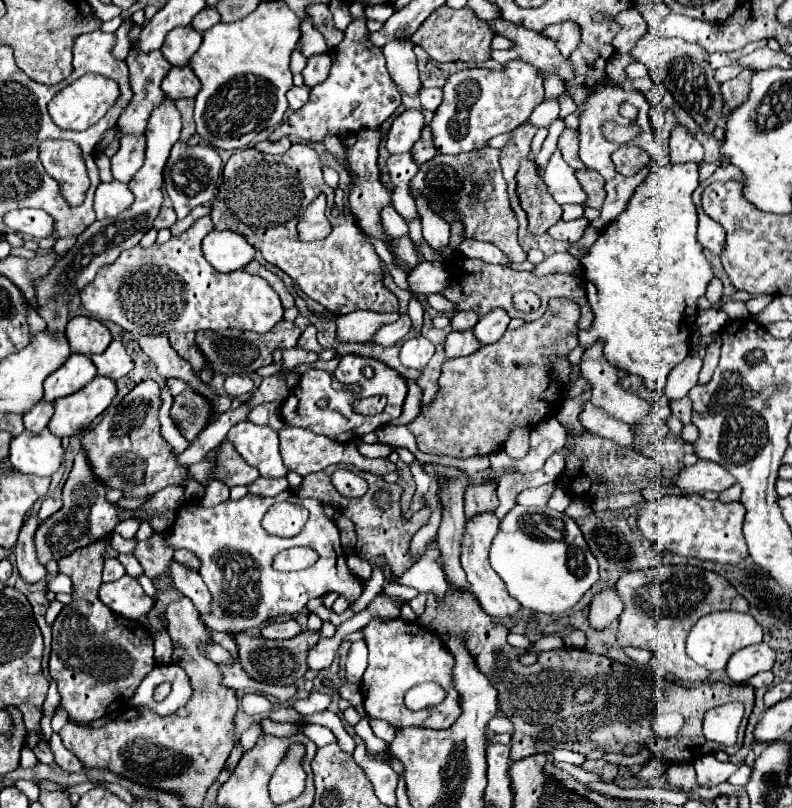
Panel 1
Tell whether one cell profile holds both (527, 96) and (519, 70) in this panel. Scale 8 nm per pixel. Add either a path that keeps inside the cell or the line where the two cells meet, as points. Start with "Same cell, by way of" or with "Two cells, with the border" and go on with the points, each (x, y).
Same cell, by way of (531, 81)

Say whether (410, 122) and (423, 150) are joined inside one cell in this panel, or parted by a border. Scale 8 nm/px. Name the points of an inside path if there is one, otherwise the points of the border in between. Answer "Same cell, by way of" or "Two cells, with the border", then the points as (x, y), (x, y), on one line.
Two cells, with the border (411, 153), (412, 146), (414, 146), (414, 144), (418, 141), (418, 138), (420, 138), (421, 131), (424, 129), (425, 125)

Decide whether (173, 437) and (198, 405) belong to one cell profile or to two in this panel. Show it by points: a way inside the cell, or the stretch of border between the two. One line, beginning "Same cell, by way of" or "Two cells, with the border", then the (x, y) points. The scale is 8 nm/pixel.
Two cells, with the border (174, 398), (170, 410), (172, 420), (174, 420), (176, 426), (180, 429), (182, 436), (184, 436), (184, 438), (186, 438), (186, 440), (189, 441)

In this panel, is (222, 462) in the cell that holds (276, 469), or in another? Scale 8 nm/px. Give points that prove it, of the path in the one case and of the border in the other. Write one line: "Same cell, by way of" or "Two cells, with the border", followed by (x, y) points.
Two cells, with the border (226, 439), (234, 445), (236, 452), (252, 468), (255, 468), (257, 473), (260, 473), (260, 477)

